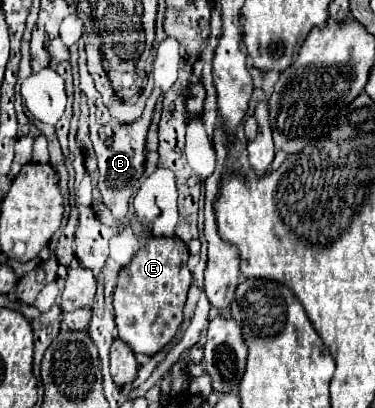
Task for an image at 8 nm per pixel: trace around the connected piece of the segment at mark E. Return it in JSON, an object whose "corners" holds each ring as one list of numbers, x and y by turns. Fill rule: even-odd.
{"corners":[[147,238,143,248,133,256,129,266,119,272,113,292,115,324,119,338,133,350,147,356,157,354,171,342,181,320,191,272,187,268,189,250,179,238]]}

